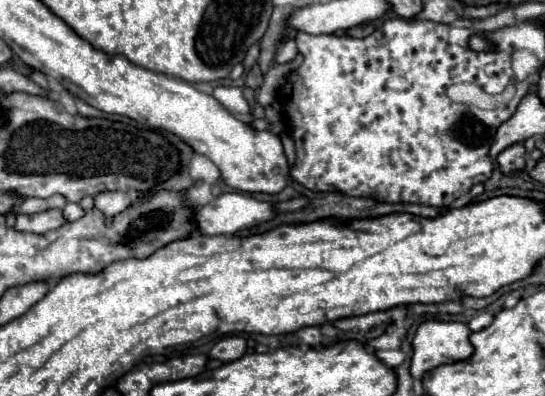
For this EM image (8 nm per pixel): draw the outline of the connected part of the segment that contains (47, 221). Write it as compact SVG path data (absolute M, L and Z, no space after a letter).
M46 210L46 212L40 212L40 214L20 214L18 220L16 220L16 230L20 232L34 232L34 234L44 234L48 230L54 230L54 228L60 228L64 224L64 216L62 216L62 210Z

